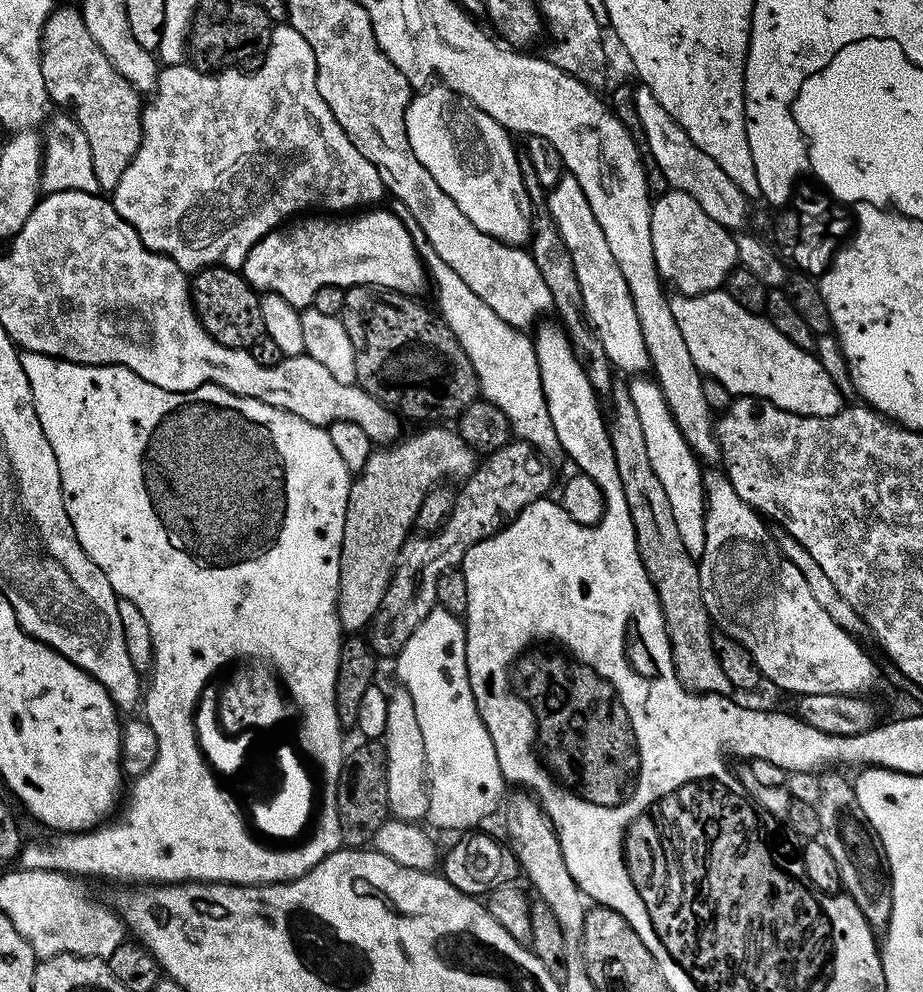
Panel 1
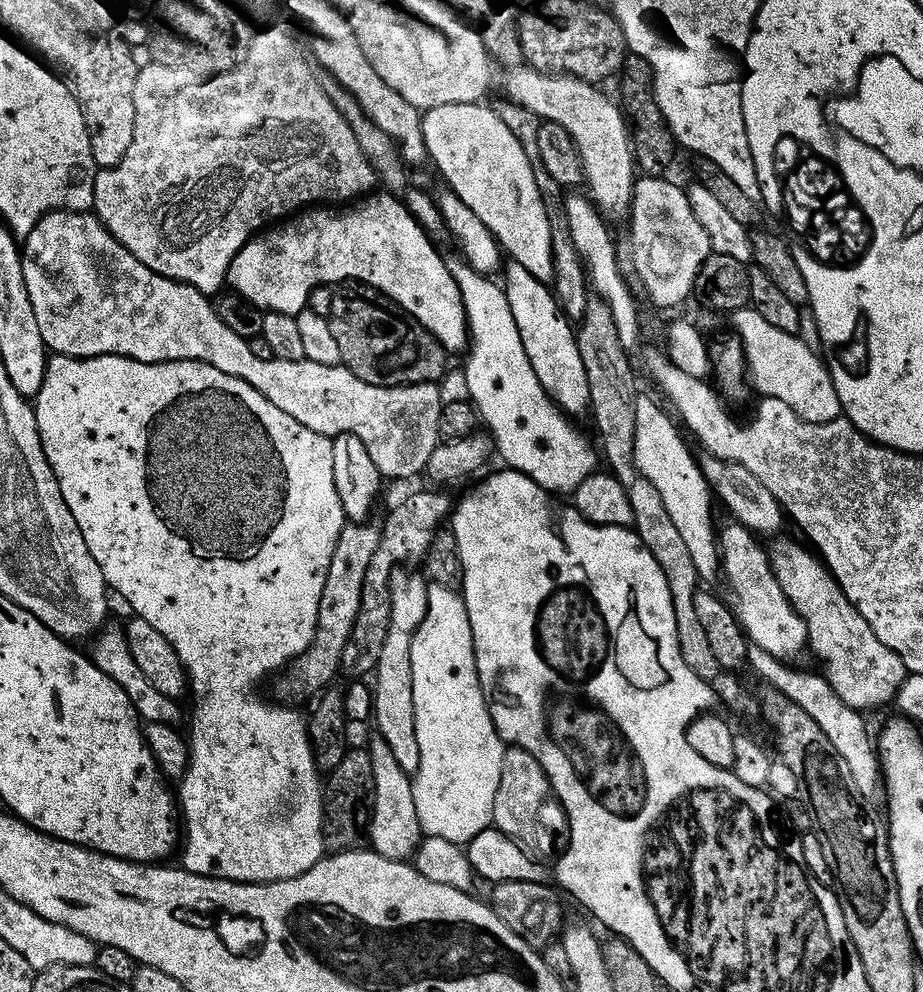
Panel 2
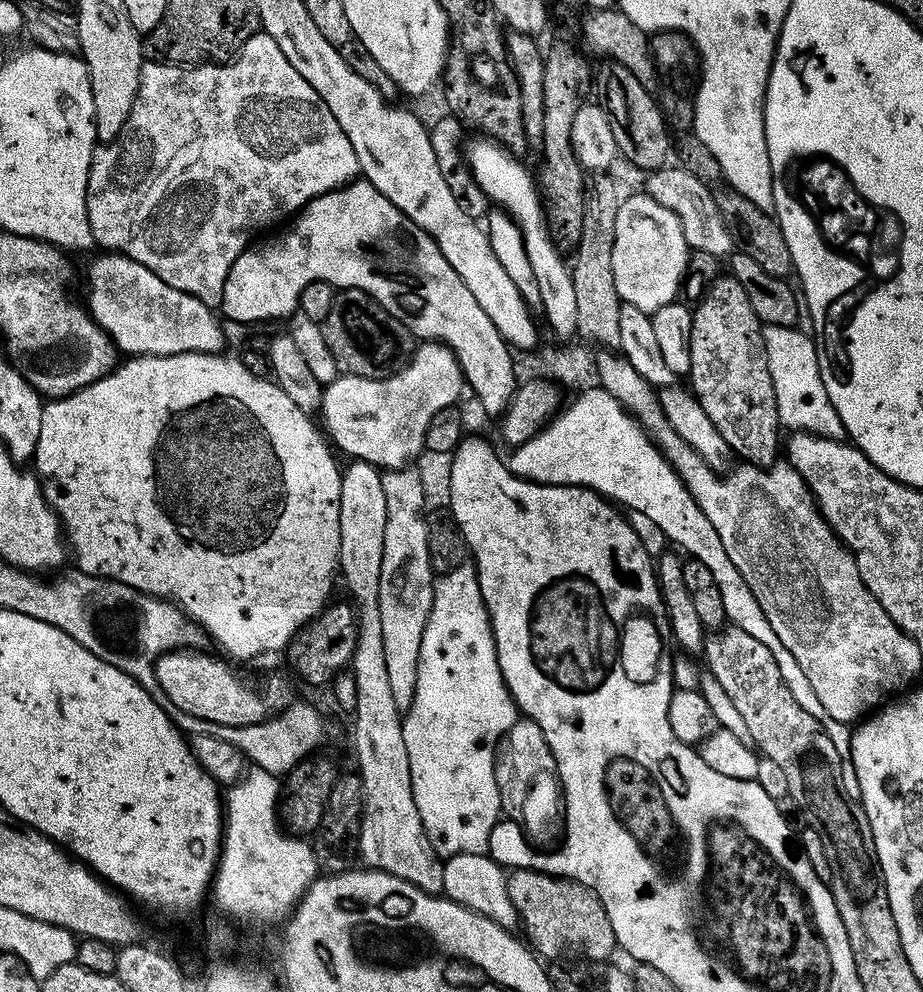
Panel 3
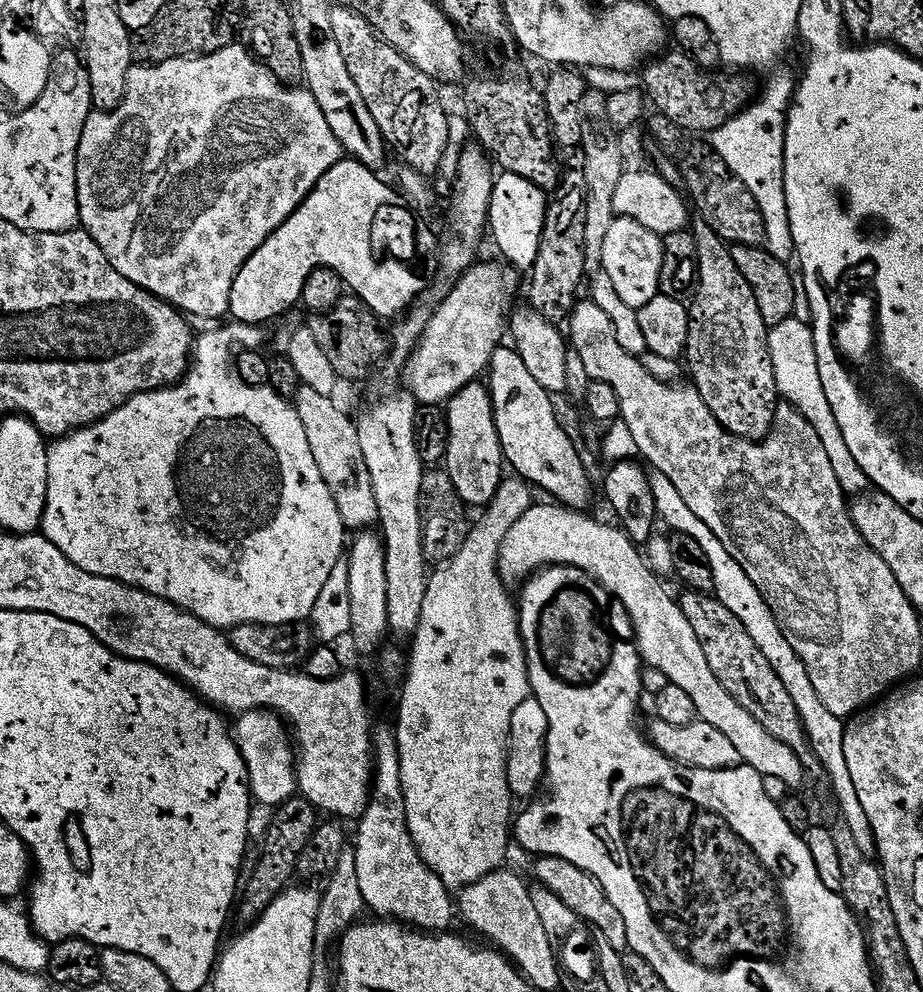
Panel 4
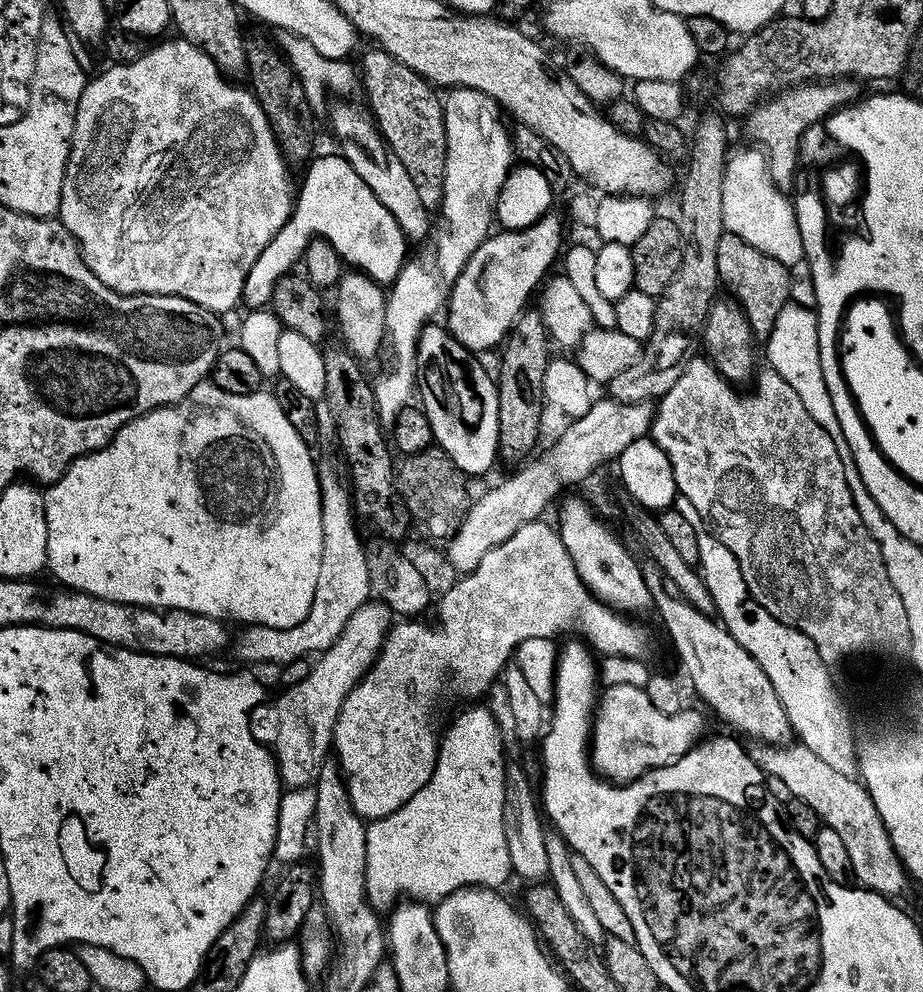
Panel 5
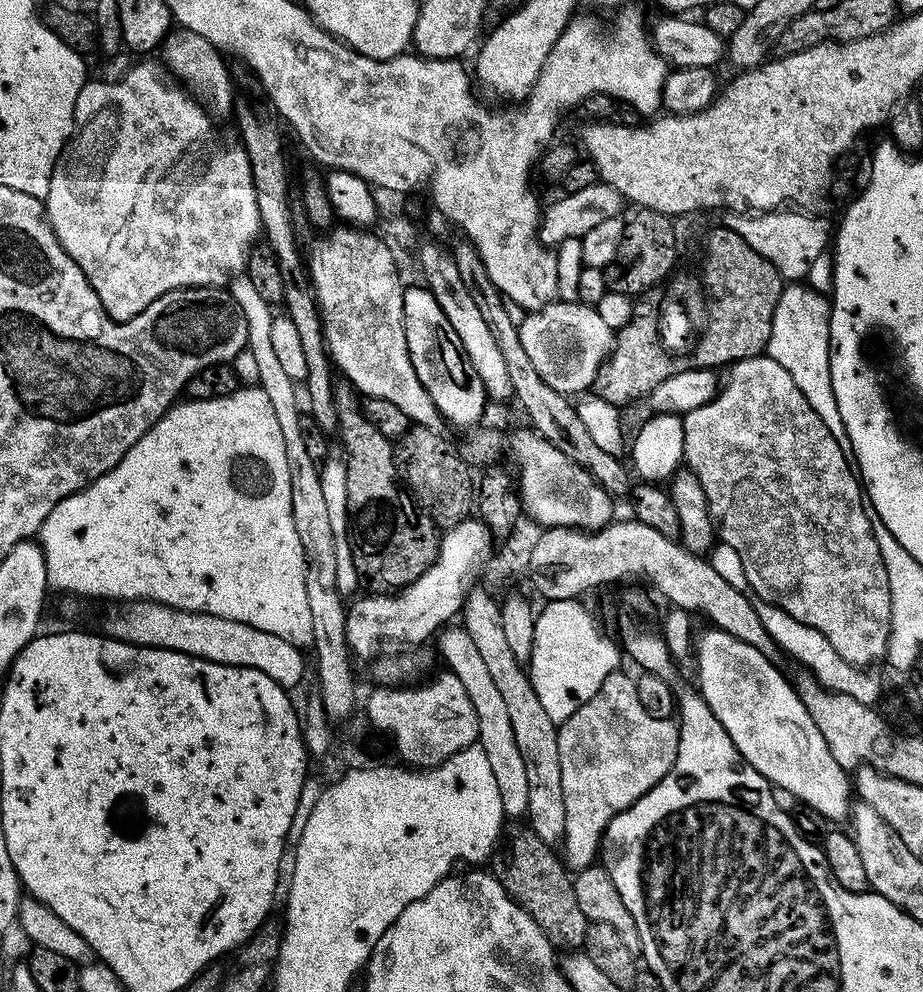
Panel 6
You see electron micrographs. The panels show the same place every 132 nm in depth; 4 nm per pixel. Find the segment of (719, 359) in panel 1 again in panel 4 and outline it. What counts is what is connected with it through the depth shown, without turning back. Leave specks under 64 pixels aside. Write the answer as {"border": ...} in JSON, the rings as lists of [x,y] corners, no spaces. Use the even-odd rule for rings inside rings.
{"border":[[[794,315],[787,316],[782,322],[771,325],[768,329],[770,359],[773,362],[774,382],[777,383],[779,395],[787,403],[792,404],[814,426],[815,433],[822,442],[827,456],[830,458],[830,466],[834,469],[835,476],[846,494],[860,494],[869,487],[870,481],[866,473],[860,469],[858,462],[854,462],[854,454],[846,447],[846,438],[842,438],[842,430],[838,430],[838,422],[834,419],[834,410],[830,410],[830,402],[826,402],[826,390],[822,390],[822,378],[818,378],[818,358],[814,350],[814,338],[812,337],[812,325],[800,322]]]}

